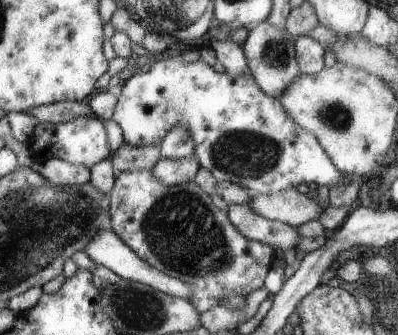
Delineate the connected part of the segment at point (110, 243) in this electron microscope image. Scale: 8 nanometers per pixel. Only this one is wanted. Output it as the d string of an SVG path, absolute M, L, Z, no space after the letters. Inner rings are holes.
M102 229L102 231L86 245L86 249L82 249L82 251L84 251L86 255L89 255L90 259L95 261L97 266L102 265L110 269L116 273L120 279L143 283L162 293L184 297L187 300L190 300L190 297L192 297L192 291L190 291L190 287L188 287L187 283L179 279L174 279L173 277L168 277L168 275L164 275L164 273L158 271L158 269L154 269L154 267L148 265L148 263L140 259L140 257L138 257L138 255L136 255L136 253L134 253L113 231Z

